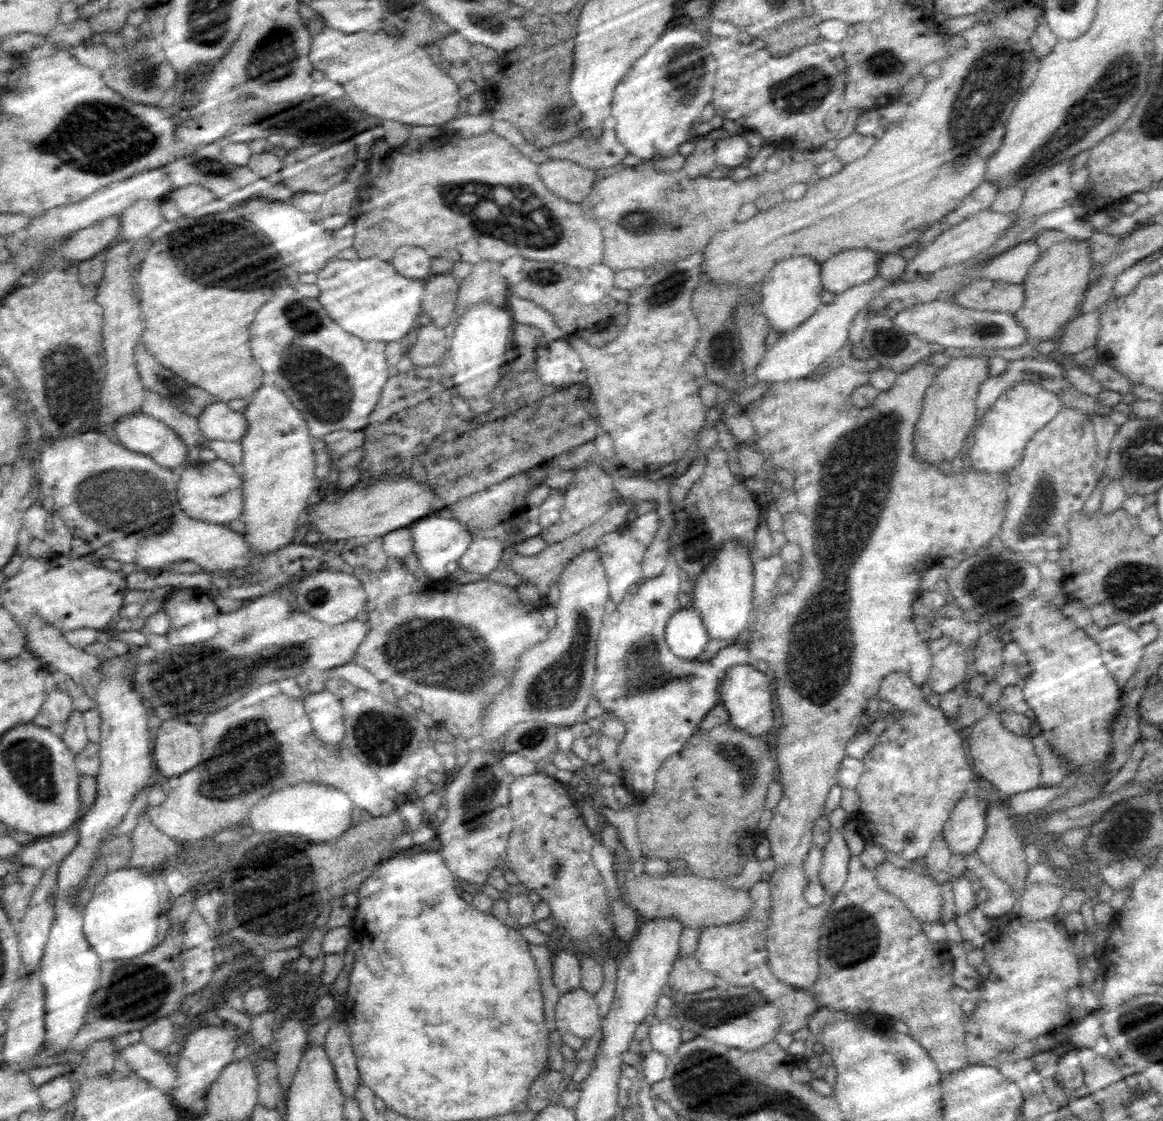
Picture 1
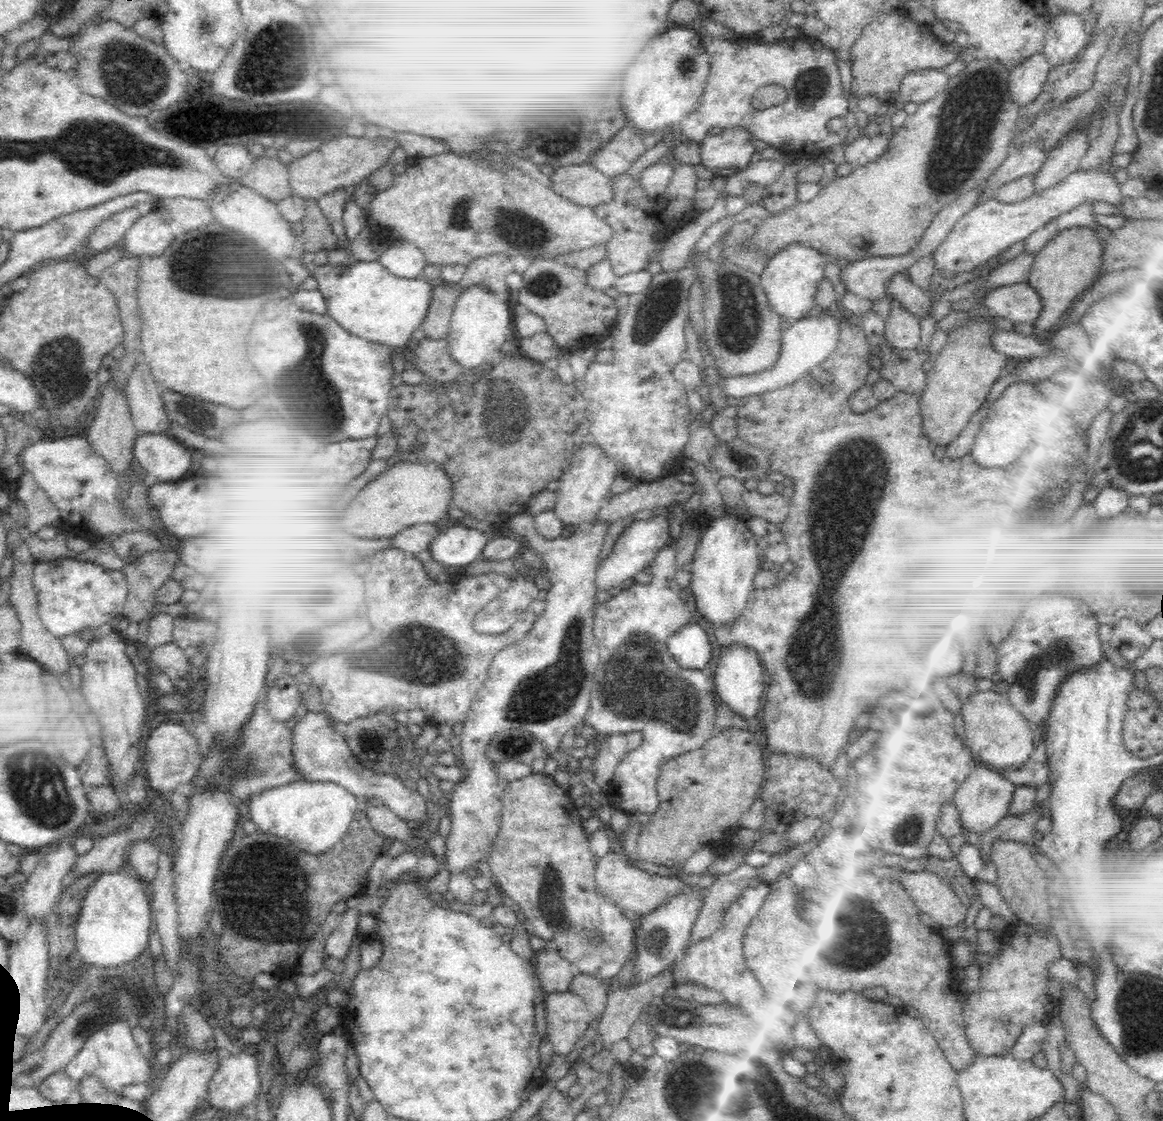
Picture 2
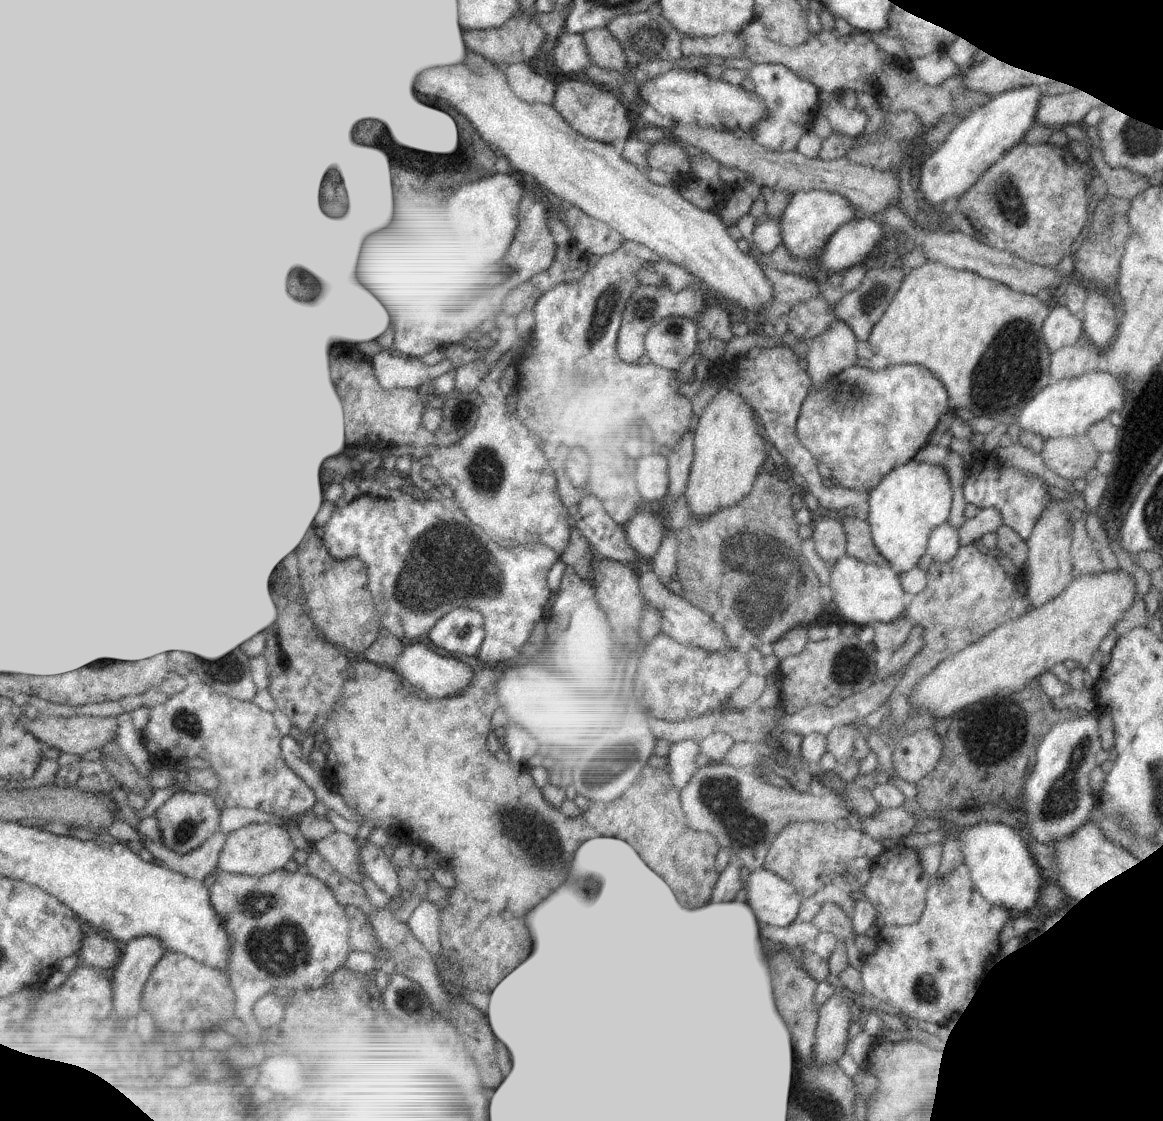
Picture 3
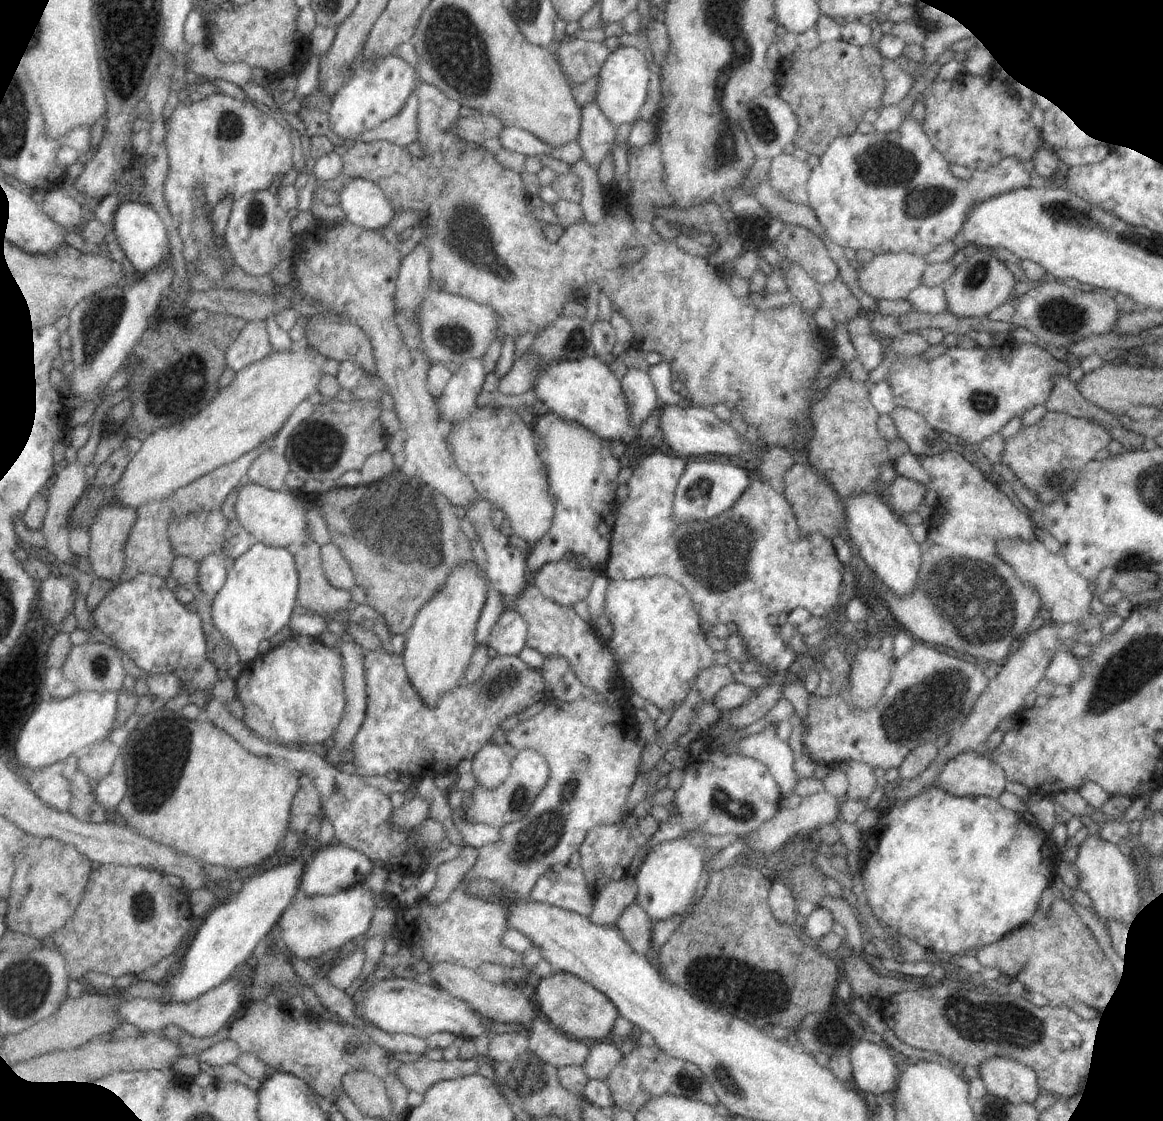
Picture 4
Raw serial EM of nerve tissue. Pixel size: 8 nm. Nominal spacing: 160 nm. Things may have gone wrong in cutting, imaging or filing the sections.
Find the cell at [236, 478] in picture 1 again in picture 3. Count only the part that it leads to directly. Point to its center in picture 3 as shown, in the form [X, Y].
[809, 218]

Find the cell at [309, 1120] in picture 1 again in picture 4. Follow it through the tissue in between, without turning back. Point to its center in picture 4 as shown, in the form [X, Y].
[1007, 1077]

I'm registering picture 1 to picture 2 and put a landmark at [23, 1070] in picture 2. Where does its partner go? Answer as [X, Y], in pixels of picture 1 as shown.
[28, 1060]

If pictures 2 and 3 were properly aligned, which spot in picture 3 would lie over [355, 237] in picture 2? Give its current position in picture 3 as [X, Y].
[978, 505]

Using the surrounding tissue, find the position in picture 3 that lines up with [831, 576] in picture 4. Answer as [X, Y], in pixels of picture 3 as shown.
[332, 543]

